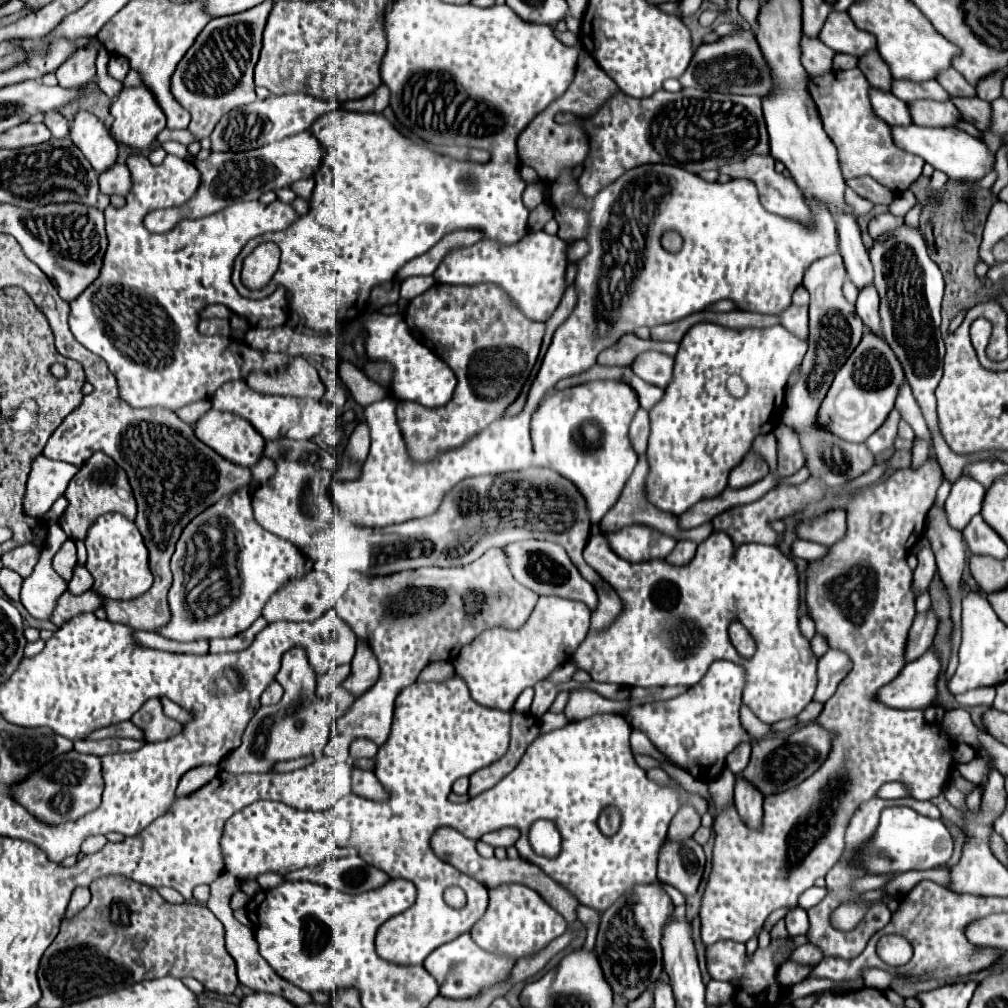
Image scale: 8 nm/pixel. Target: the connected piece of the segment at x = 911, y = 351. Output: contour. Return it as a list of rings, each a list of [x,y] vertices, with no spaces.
[[[906,225],[890,233],[884,243],[876,241],[870,251],[870,261],[874,265],[880,293],[882,335],[902,361],[906,381],[912,387],[928,429],[932,433],[940,433],[934,391],[942,377],[944,359],[944,341],[940,335],[940,303],[944,295],[942,273],[930,259],[920,231],[908,229]]]

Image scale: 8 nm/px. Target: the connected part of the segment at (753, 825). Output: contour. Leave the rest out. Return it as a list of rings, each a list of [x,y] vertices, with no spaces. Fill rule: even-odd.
[[[736,781],[734,803],[736,803],[736,811],[742,817],[742,821],[750,829],[758,831],[762,827],[762,817],[764,817],[764,809],[762,809],[764,797],[760,793],[754,793],[754,789],[746,785],[746,781]]]

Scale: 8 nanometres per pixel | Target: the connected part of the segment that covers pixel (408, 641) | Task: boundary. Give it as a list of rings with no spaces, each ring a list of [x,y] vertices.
[[[490,549],[480,559],[476,559],[470,565],[464,567],[420,567],[416,571],[402,571],[386,577],[362,577],[354,575],[348,591],[338,601],[336,611],[338,615],[350,625],[350,629],[356,633],[360,641],[366,641],[370,649],[374,651],[378,665],[380,665],[380,677],[378,681],[360,695],[350,709],[336,721],[338,729],[332,731],[330,743],[326,747],[326,755],[332,757],[348,757],[348,747],[354,739],[372,739],[378,745],[382,745],[388,739],[388,725],[392,723],[394,713],[394,699],[406,689],[408,685],[416,683],[418,673],[434,663],[434,661],[454,661],[460,653],[460,649],[468,643],[472,643],[482,631],[504,627],[504,629],[520,629],[528,617],[532,615],[538,601],[538,593],[518,583],[510,571],[510,559],[504,553],[504,549]]]

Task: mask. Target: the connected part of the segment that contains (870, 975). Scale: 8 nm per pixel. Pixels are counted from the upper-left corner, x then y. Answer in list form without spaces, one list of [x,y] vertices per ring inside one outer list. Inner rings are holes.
[[[868,969],[864,975],[866,975],[866,977],[864,977],[864,985],[876,987],[876,989],[880,989],[880,991],[888,989],[890,983],[894,981],[894,977],[890,977],[890,973],[880,971],[880,969]]]

